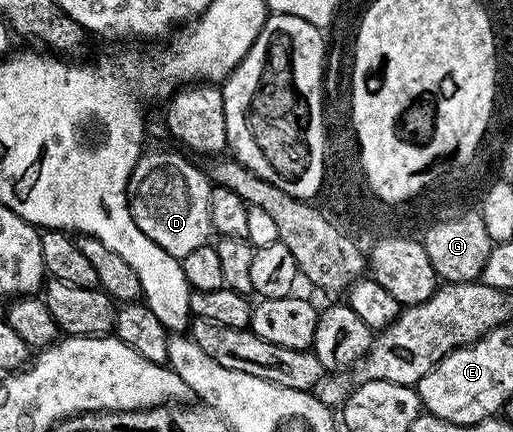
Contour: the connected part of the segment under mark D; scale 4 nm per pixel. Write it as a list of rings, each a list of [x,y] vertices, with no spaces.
[[[151,152],[140,156],[127,183],[127,205],[141,234],[153,238],[161,250],[181,258],[212,239],[209,198],[213,187],[208,173],[175,152]]]

